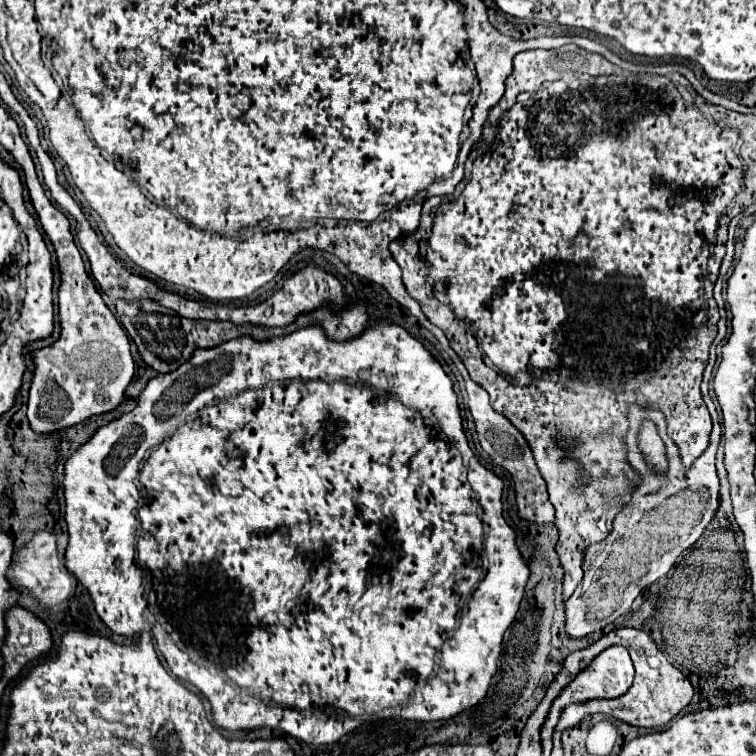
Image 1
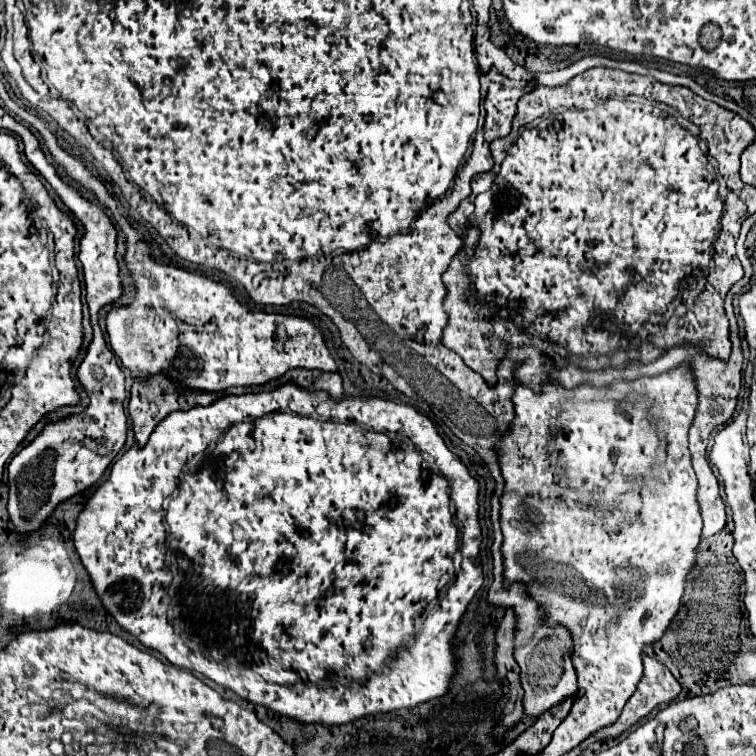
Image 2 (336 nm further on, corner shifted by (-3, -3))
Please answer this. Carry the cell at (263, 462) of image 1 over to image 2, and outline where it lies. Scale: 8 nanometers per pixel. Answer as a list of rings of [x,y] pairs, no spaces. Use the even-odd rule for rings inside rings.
[[[284,384],[284,386],[276,388],[274,392],[244,394],[244,396],[224,396],[224,398],[216,400],[214,404],[210,404],[210,406],[206,406],[206,408],[204,408],[204,406],[196,406],[196,408],[190,408],[190,410],[186,410],[186,412],[182,412],[182,410],[172,412],[170,416],[166,416],[166,420],[162,420],[162,424],[158,424],[158,428],[154,428],[154,432],[150,434],[150,440],[148,440],[148,444],[146,444],[144,448],[134,446],[134,448],[126,450],[126,452],[120,456],[120,460],[116,460],[110,478],[108,478],[108,480],[92,494],[92,498],[86,502],[84,510],[80,512],[78,522],[76,522],[76,532],[74,532],[74,548],[76,548],[78,556],[80,556],[82,566],[84,566],[86,572],[90,574],[92,584],[94,584],[94,588],[96,588],[96,594],[100,596],[104,608],[116,618],[116,622],[118,622],[122,628],[126,628],[130,634],[134,634],[146,648],[158,650],[160,654],[164,654],[164,656],[168,658],[170,664],[174,664],[174,666],[178,666],[178,668],[186,668],[186,670],[194,670],[194,672],[204,674],[206,678],[214,680],[214,682],[220,684],[220,686],[230,688],[232,692],[236,692],[240,698],[244,698],[244,700],[248,700],[248,702],[262,704],[262,706],[266,706],[268,710],[274,710],[274,712],[278,712],[278,714],[282,714],[282,716],[296,718],[296,720],[306,722],[306,724],[322,722],[322,724],[328,724],[328,726],[334,726],[334,724],[346,724],[346,722],[358,720],[358,718],[368,716],[368,714],[382,714],[382,712],[394,712],[394,710],[402,710],[402,708],[414,708],[414,706],[418,706],[420,702],[428,702],[428,700],[432,700],[432,698],[440,698],[440,696],[444,696],[444,694],[448,692],[448,684],[450,684],[450,680],[452,680],[452,676],[454,676],[454,658],[452,658],[450,638],[452,638],[452,634],[454,634],[454,630],[456,630],[456,626],[458,626],[462,614],[466,612],[470,600],[474,598],[474,594],[476,594],[476,592],[480,590],[480,586],[482,586],[482,566],[479,555],[481,541],[482,534],[480,534],[480,524],[478,524],[478,482],[468,474],[466,466],[464,466],[464,464],[462,464],[462,462],[446,448],[444,440],[438,436],[438,432],[436,432],[436,428],[434,428],[434,424],[432,424],[432,420],[430,420],[428,416],[422,416],[422,414],[416,412],[412,406],[396,404],[396,402],[382,400],[382,398],[352,398],[352,400],[350,400],[350,398],[342,398],[340,402],[336,402],[336,400],[332,400],[326,392],[304,392],[304,390],[298,388],[296,384]],[[278,410],[280,410],[280,412],[278,412]],[[270,412],[274,412],[274,414],[270,414]],[[284,412],[302,412],[302,416],[296,416],[296,414],[284,414]],[[266,414],[268,414],[268,416],[266,416]],[[314,414],[316,414],[316,416],[326,416],[326,420],[324,420],[324,418],[318,418],[318,420],[314,420],[314,418],[304,418],[304,416],[314,416]],[[262,416],[264,416],[264,418],[262,418]],[[332,420],[354,420],[354,424],[336,424],[336,422],[332,422]],[[230,424],[234,424],[234,426],[230,428]],[[358,424],[366,424],[366,428],[374,428],[374,432],[372,432],[372,430],[366,430],[364,426],[358,426]],[[226,428],[230,428],[230,430],[226,432]],[[222,432],[226,432],[226,434],[222,434]],[[378,432],[402,432],[402,436],[406,436],[414,446],[412,446],[408,440],[402,440],[400,436],[394,436],[394,434],[378,434]],[[220,434],[222,434],[222,436],[220,436]],[[218,436],[220,436],[220,438],[218,438]],[[214,440],[218,440],[218,442],[216,442],[210,450],[204,452],[204,458],[202,458],[190,472],[184,472],[184,474],[182,474],[179,488],[179,473],[181,473],[184,464],[186,464],[192,456],[200,454],[202,448],[208,448],[208,444],[214,442]],[[416,448],[418,448],[418,450],[416,450]],[[167,468],[172,468],[172,470]],[[442,476],[446,476],[446,480],[450,480],[450,492],[448,492],[448,482],[446,482]],[[163,486],[166,491],[163,490]],[[175,489],[178,490],[176,490],[174,498],[170,500],[170,508],[168,508],[168,514],[166,514],[166,528],[164,528],[162,512],[166,512],[166,510],[162,508],[162,496],[172,495]],[[120,522],[122,522],[122,524],[120,524]],[[166,534],[168,534],[168,536],[166,536]],[[164,540],[166,540],[166,548],[164,548]],[[150,546],[152,546],[152,550],[150,550]],[[162,548],[164,548],[164,552],[162,552]],[[202,552],[204,552],[204,556],[202,556]],[[162,554],[164,554],[164,556],[162,556]],[[148,558],[150,558],[150,560],[148,560]],[[166,558],[168,558],[168,564],[170,564],[170,566],[166,564]],[[202,558],[204,558],[204,560],[202,560]],[[188,560],[196,560],[196,562],[188,562]],[[208,572],[210,572],[210,574],[208,574]],[[214,574],[216,574],[216,576],[214,576]],[[398,582],[400,582],[400,584],[398,584]],[[424,618],[426,618],[426,624],[422,624]],[[420,624],[422,624],[422,632],[418,632]],[[416,632],[418,632],[418,636],[414,636]],[[412,636],[414,636],[414,640],[410,640]],[[408,640],[410,640],[410,644],[406,644]],[[402,644],[406,644],[406,648],[402,648],[402,652],[398,652],[398,656],[394,656],[396,650],[398,650],[398,646],[402,646]],[[392,656],[394,656],[394,668],[386,668],[386,666],[390,664]],[[384,668],[386,668],[386,672],[378,672],[378,670],[384,670]],[[372,672],[374,672],[374,674],[372,674]],[[274,684],[276,684],[276,686],[274,686]]]

